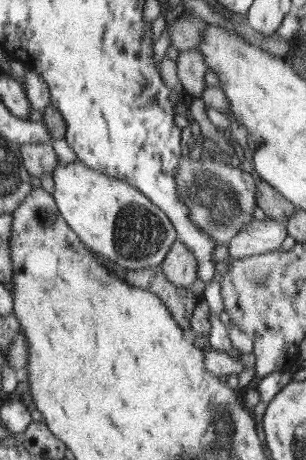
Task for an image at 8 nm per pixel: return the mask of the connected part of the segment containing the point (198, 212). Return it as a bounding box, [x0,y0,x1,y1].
[174,156,257,245]

